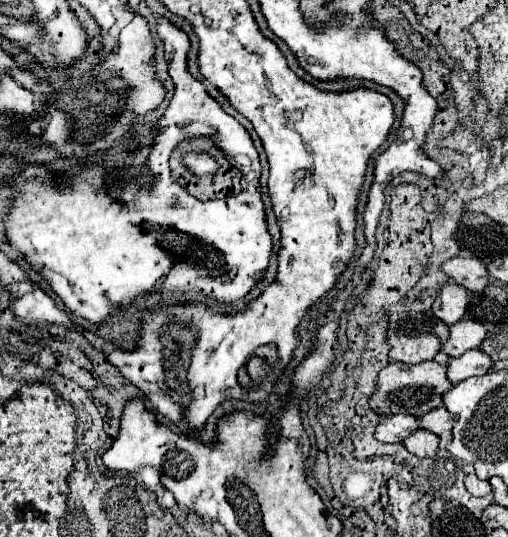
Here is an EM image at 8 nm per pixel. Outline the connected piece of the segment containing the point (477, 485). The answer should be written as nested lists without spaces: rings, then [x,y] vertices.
[[[464,465],[462,467],[462,471],[464,471],[464,483],[466,483],[466,489],[472,493],[472,495],[476,495],[476,497],[484,497],[484,495],[490,495],[492,491],[492,487],[490,487],[490,483],[488,481],[482,481],[482,479],[478,479],[476,477],[476,473],[474,473],[474,469],[472,469],[472,465]]]

